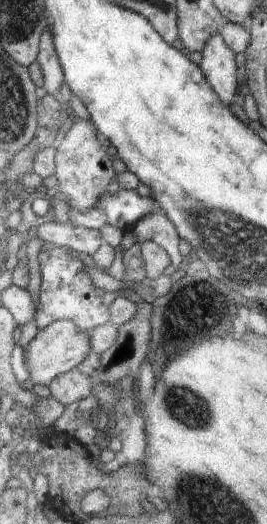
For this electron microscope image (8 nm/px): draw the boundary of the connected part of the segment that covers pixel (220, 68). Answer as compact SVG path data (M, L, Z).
M221 31L211 35L206 47L203 47L200 66L203 75L210 81L211 87L223 99L223 103L231 103L231 98L237 92L237 62L235 53L223 41Z

